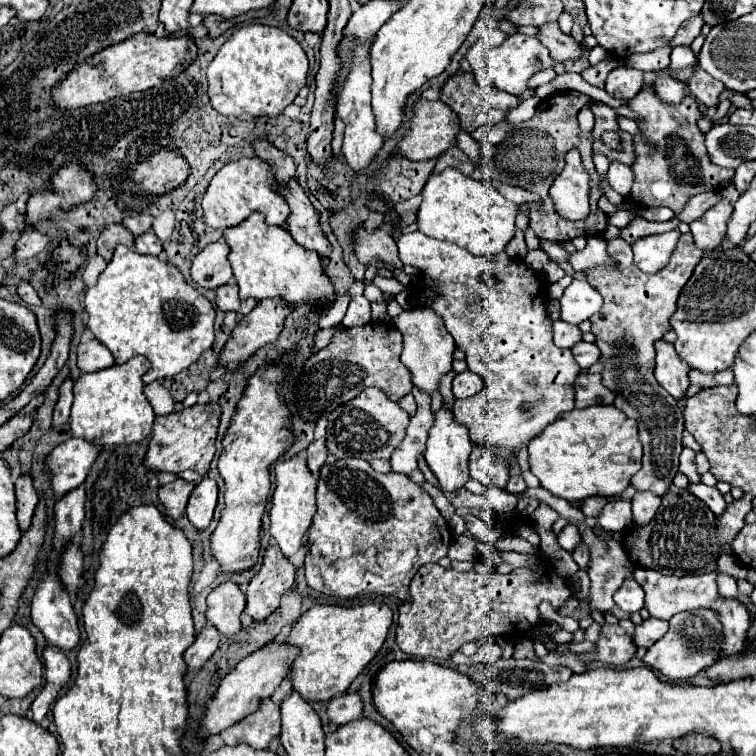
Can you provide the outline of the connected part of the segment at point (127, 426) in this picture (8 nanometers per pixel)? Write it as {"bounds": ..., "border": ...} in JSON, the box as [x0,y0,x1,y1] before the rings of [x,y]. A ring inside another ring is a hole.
{"bounds":[69,339,155,445],"border":[[[91,339],[79,345],[77,365],[83,375],[73,385],[75,401],[69,421],[73,437],[83,437],[95,441],[97,445],[139,443],[147,439],[151,435],[155,413],[143,393],[145,383],[141,377],[145,375],[145,371],[149,371],[149,361],[141,355],[129,359],[125,365],[115,365],[113,353],[103,343],[97,343],[97,339]]]}

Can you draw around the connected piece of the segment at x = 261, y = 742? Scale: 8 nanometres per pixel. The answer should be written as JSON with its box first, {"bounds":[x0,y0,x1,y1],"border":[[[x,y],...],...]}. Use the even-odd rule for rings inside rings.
{"bounds":[219,699,281,749],"border":[[[265,699],[261,707],[247,715],[245,719],[235,723],[219,734],[226,745],[237,746],[249,743],[257,749],[267,749],[271,739],[281,731],[281,709],[271,699]]]}

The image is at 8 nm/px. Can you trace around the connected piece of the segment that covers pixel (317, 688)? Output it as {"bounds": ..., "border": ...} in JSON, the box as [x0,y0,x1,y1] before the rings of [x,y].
{"bounds":[287,603,393,701],"border":[[[367,603],[357,607],[313,605],[299,617],[287,637],[289,643],[301,649],[291,669],[293,689],[307,701],[327,701],[343,695],[377,655],[391,625],[393,611],[385,603]]]}

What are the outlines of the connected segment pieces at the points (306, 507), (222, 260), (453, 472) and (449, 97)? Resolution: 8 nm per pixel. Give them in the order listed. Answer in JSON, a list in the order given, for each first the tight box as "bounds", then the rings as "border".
[{"bounds":[271,453,317,557],"border":[[[299,453],[291,459],[279,461],[275,465],[275,493],[273,493],[273,507],[271,507],[271,535],[275,537],[277,545],[281,547],[285,557],[293,557],[301,543],[303,537],[307,535],[307,529],[311,527],[313,515],[315,515],[315,491],[317,491],[317,481],[307,469],[305,463],[305,453]]]},{"bounds":[191,241,233,289],"border":[[[215,241],[207,245],[191,265],[191,277],[197,285],[217,289],[233,279],[229,267],[229,245],[225,241]]]},{"bounds":[425,407,473,493],"border":[[[445,407],[437,413],[435,417],[435,425],[429,431],[429,441],[427,441],[427,449],[425,449],[425,461],[429,465],[429,469],[433,471],[433,475],[439,481],[439,487],[445,493],[457,493],[459,489],[465,487],[465,483],[469,481],[469,455],[471,455],[473,443],[469,439],[469,433],[463,425],[455,423],[453,413],[449,413]]]},{"bounds":[441,73,507,133],"border":[[[473,73],[453,75],[443,87],[441,87],[441,101],[451,105],[451,109],[461,119],[461,129],[471,133],[481,125],[489,125],[495,121],[503,121],[507,115],[505,111],[499,111],[491,107],[475,87],[475,81],[467,85],[467,79],[475,79]]]}]

